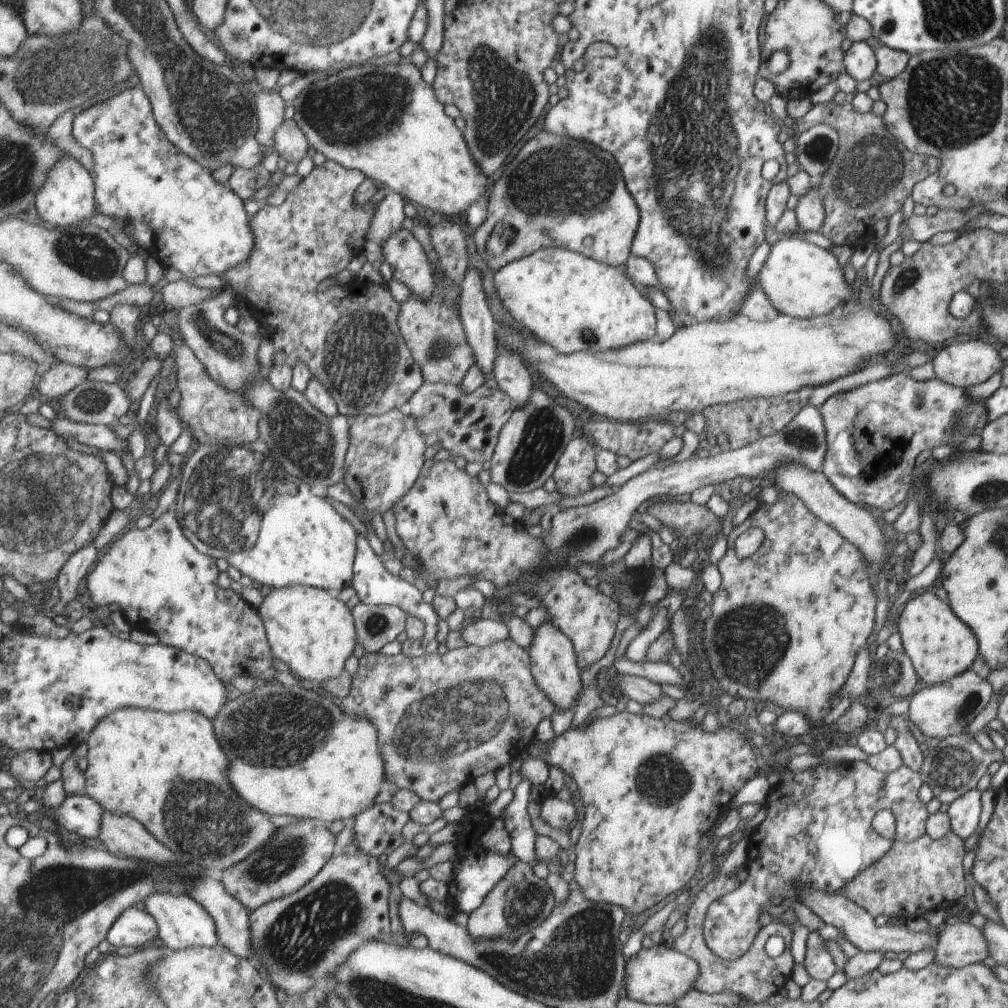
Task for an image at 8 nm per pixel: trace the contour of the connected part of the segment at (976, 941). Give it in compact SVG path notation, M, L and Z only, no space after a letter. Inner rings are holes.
M965 920L951 925L943 924L937 933L933 963L954 969L981 963L989 954L982 930Z

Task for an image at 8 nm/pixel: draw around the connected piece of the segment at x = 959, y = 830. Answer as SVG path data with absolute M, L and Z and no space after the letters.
M973 788L948 804L946 813L950 820L950 829L963 840L971 835L977 826L980 811L979 796L979 790Z

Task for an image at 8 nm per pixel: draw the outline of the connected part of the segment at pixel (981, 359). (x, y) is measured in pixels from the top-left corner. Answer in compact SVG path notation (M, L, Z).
M974 337L957 338L950 346L934 353L931 359L935 378L961 390L981 384L989 377L995 377L1003 365L998 349Z

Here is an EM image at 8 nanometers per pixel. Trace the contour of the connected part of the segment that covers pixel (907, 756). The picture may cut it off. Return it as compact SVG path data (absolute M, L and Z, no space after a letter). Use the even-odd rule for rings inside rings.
M893 716L887 727L894 728L897 731L893 745L900 754L902 764L917 773L921 768L927 747L918 744L908 732L905 716Z

